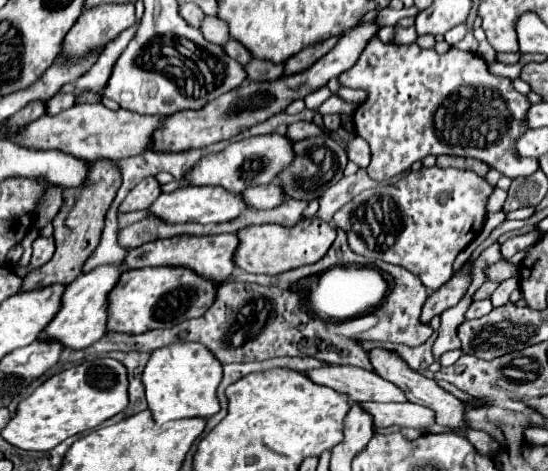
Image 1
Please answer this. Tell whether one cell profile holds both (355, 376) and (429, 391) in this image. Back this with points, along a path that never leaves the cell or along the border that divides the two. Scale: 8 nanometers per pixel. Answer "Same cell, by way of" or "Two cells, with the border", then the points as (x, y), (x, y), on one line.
Two cells, with the border (374, 370), (383, 379), (387, 379), (387, 381), (395, 383), (397, 387), (400, 387), (400, 390), (403, 390), (407, 396), (408, 402)

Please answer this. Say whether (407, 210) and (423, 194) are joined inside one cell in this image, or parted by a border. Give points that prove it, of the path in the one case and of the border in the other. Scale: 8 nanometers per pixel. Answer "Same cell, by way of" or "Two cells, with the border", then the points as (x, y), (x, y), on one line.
Same cell, by way of (421, 206)

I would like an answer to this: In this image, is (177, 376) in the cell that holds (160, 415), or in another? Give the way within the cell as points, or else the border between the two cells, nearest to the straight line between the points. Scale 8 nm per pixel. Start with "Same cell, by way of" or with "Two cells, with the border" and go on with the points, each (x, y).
Same cell, by way of (163, 416)

